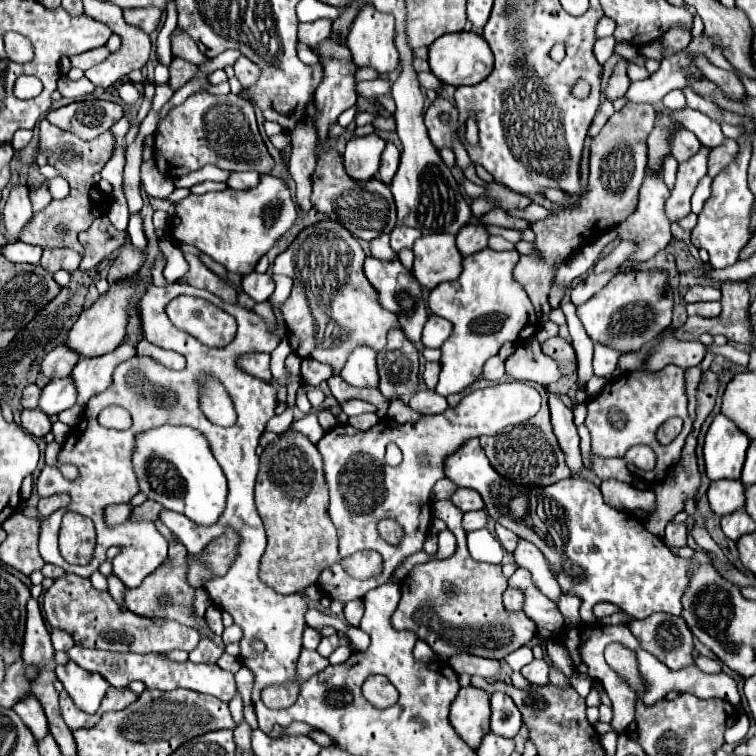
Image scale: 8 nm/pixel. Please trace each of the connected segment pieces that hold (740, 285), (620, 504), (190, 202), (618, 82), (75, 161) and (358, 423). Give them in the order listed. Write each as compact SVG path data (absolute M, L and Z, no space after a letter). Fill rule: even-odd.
M744 280L722 282L724 288L724 310L718 318L688 318L688 322L680 328L672 328L672 334L678 340L696 340L700 334L724 334L728 340L750 342L750 316L748 304L750 294Z
M604 480L600 486L604 502L620 510L646 510L648 514L656 512L656 496L652 490L640 490L630 484L618 484L618 480Z
M264 174L260 184L252 190L222 190L208 194L190 194L176 204L176 218L172 222L172 236L176 242L196 246L212 260L222 264L228 272L250 274L258 260L274 246L274 242L294 224L296 202L284 180Z
M620 60L620 62L616 64L612 76L610 76L610 82L608 82L606 90L604 90L606 100L614 102L616 98L624 96L626 90L628 90L628 86L630 86L630 78L628 78L628 60Z
M48 120L40 122L40 152L48 158L48 164L54 166L64 180L68 180L70 184L70 194L64 200L52 200L44 210L36 212L30 222L24 226L24 230L20 232L20 242L26 244L36 244L42 248L62 248L62 246L72 246L72 242L76 242L76 234L80 230L88 230L90 224L106 214L108 208L108 196L104 192L98 190L96 182L92 180L92 174L98 172L112 156L112 146L114 142L110 140L110 132L100 134L98 138L86 142L80 140L76 134L72 132L64 132L58 126L50 124ZM64 224L68 228L68 236L58 236L56 234L56 226Z
M360 414L360 416L352 416L348 424L354 426L354 428L360 428L360 430L368 430L368 428L372 428L376 422L378 422L378 416L376 416L376 414Z

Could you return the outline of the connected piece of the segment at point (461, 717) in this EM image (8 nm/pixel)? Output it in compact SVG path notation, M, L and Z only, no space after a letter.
M468 686L458 692L450 706L450 724L472 750L478 750L482 738L488 734L488 700L490 696L484 690Z

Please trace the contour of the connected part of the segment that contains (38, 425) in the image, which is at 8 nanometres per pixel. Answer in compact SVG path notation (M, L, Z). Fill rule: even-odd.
M36 408L36 410L22 410L22 428L32 436L42 438L50 432L52 424L50 424L50 418L40 408Z

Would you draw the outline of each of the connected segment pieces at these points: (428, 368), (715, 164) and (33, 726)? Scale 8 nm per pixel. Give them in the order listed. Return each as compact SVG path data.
M427 362L426 366L424 366L424 374L422 374L422 378L424 378L424 382L426 382L426 386L430 388L430 390L434 390L438 383L440 374L440 363L439 362Z
M724 138L724 142L720 146L712 148L710 158L708 158L708 176L714 178L722 168L726 168L728 162L734 160L736 152L738 152L738 144L732 138Z
M26 696L26 700L14 704L14 710L22 718L22 722L32 730L36 740L42 740L48 734L48 720L44 716L44 710L40 708L40 702L34 696Z

